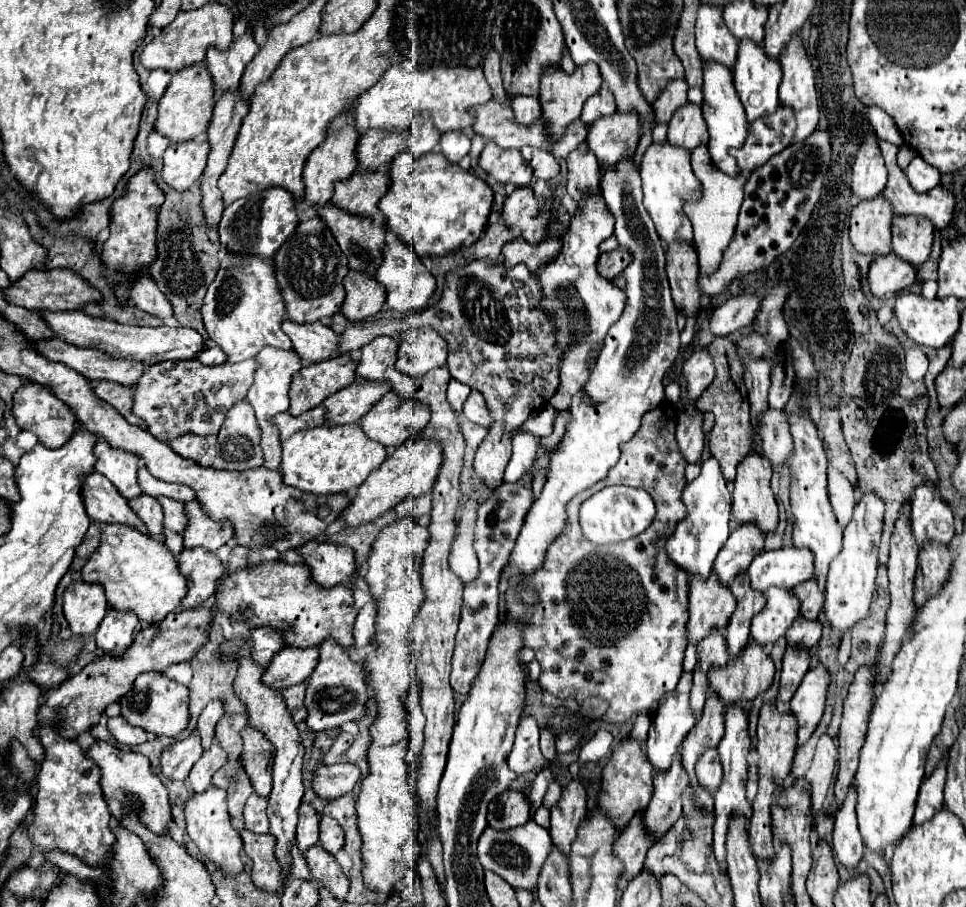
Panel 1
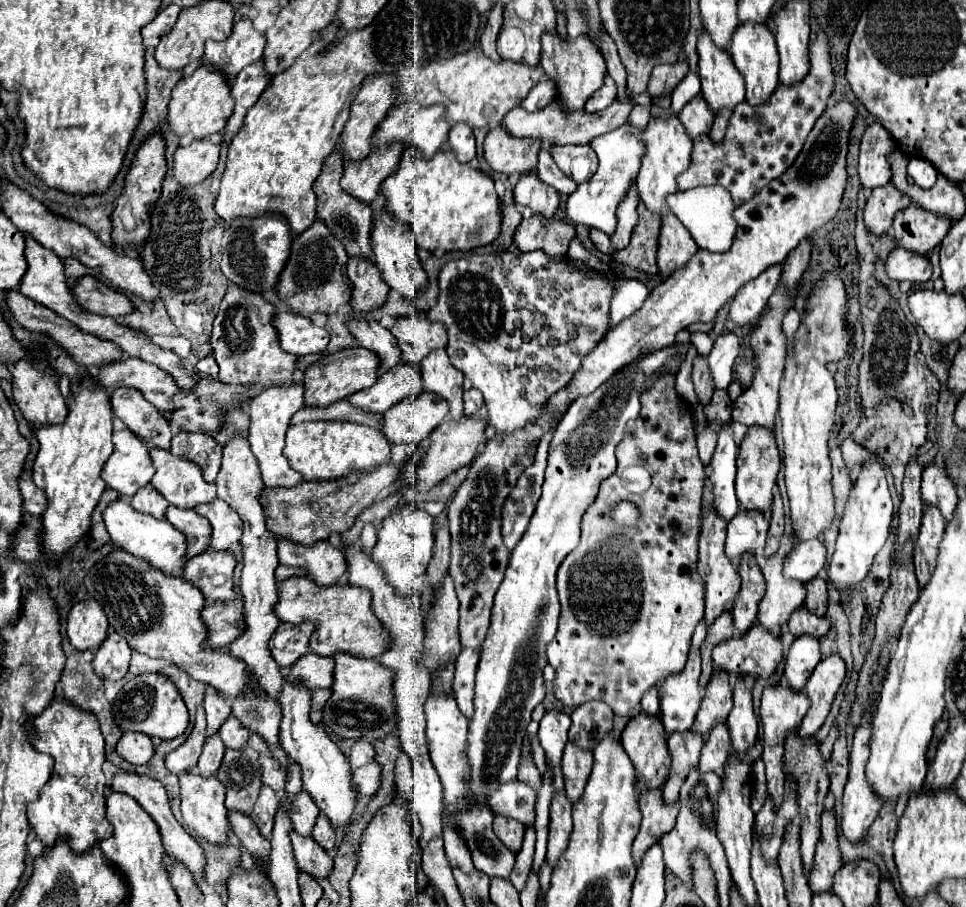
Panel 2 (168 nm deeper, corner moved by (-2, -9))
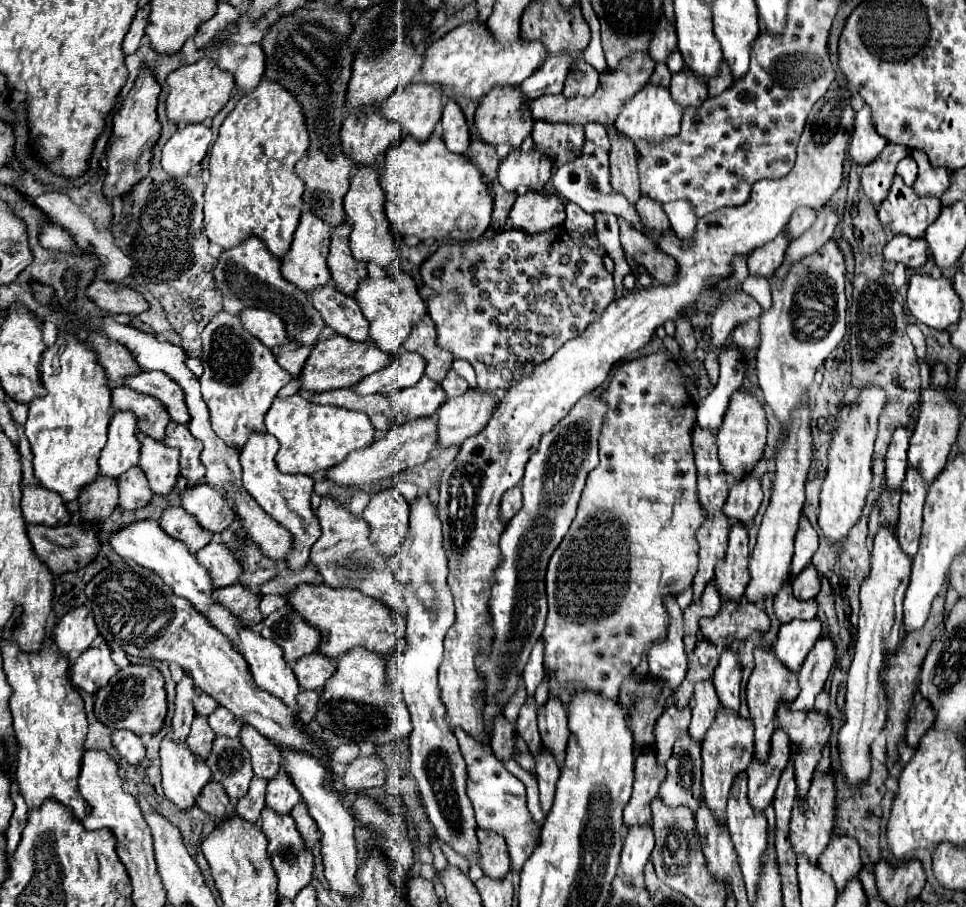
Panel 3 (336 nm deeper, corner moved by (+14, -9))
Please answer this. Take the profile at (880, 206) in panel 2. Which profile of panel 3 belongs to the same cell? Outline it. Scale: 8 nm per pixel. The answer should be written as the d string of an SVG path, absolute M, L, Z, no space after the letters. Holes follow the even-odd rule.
M890 142L874 162L862 166L862 188L876 206L884 200L884 196L888 196L888 188L896 174L896 164L908 154L910 150L906 146Z

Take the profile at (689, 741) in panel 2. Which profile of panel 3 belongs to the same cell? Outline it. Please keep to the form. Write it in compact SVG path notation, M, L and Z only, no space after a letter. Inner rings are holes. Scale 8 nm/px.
M670 704L664 714L658 718L654 734L656 734L656 752L658 752L658 762L666 764L668 756L672 754L672 746L678 736L688 732L690 724L690 708L676 708Z

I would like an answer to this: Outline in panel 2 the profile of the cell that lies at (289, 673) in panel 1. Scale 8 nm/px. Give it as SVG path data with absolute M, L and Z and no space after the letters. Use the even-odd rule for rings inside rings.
M308 652L292 664L286 678L292 684L302 684L308 690L330 688L332 686L332 672L334 672L332 658L324 658L314 652Z

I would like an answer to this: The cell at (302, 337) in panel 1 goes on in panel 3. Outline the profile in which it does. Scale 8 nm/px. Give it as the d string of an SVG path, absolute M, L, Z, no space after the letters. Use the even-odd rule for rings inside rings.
M242 308L240 310L240 322L242 322L246 332L256 336L268 348L288 340L286 330L284 330L284 322L280 320L280 316L276 316L276 314L268 312L268 310Z

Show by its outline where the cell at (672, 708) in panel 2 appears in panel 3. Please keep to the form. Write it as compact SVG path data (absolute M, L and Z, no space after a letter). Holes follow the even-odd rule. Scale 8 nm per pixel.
M666 596L664 606L670 616L668 632L664 640L652 644L652 648L648 650L648 662L650 662L652 678L662 680L672 690L676 690L686 676L686 652L682 642L682 610L676 602L676 596Z

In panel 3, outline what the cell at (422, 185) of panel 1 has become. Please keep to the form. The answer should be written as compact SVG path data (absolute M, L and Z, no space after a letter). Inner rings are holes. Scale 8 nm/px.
M452 98L444 106L442 130L444 140L436 134L424 142L418 142L414 136L406 136L391 149L392 155L389 156L389 149L386 151L380 176L386 192L385 215L388 216L391 231L402 236L436 242L476 240L490 226L494 200L480 170L462 156L462 152L470 146L470 130L462 108Z

